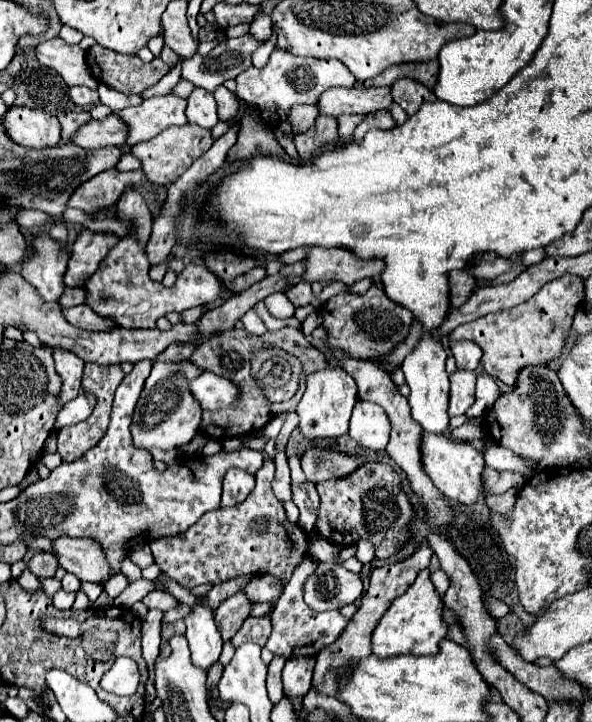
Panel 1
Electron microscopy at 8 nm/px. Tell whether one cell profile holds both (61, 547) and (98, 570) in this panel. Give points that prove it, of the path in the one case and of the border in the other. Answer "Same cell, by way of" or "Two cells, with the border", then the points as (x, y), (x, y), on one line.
Same cell, by way of (80, 557)

